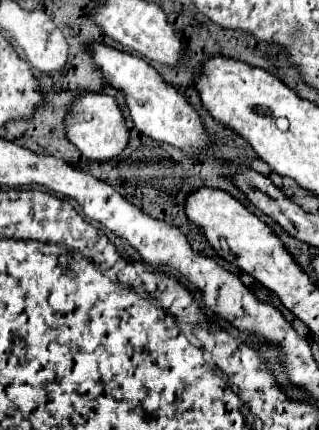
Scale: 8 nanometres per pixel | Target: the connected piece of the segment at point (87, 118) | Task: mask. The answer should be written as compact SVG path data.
M78 93L70 113L66 115L66 133L80 153L92 161L116 159L130 141L130 131L116 99L100 93Z

